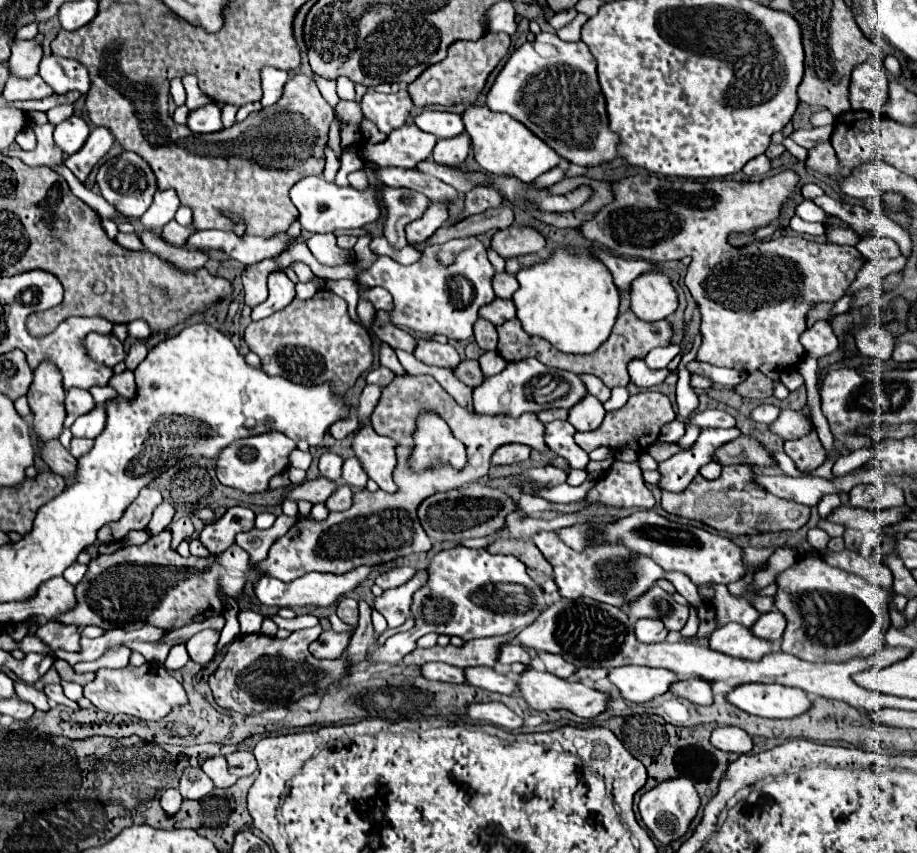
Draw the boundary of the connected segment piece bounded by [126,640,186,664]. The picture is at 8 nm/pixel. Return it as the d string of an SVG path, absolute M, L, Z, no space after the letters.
M168 640L168 642L126 642L126 648L134 650L134 652L140 652L148 662L158 662L158 664L164 664L168 652L172 646L176 644L182 644L186 640Z

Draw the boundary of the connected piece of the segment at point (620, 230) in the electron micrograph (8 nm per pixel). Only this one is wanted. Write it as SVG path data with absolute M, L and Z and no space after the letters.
M780 172L772 178L764 178L760 182L736 182L730 178L714 178L708 182L698 182L698 180L684 180L684 178L668 178L668 176L660 176L660 174L648 174L648 176L628 176L622 178L618 182L612 184L612 194L614 194L614 202L606 204L604 208L600 208L592 220L586 220L580 230L582 234L590 240L596 242L604 248L608 248L614 254L620 256L628 256L628 258L642 258L648 262L664 262L664 260L672 260L675 258L683 258L692 256L692 264L688 266L688 278L686 278L686 286L692 294L692 298L696 300L700 314L702 314L702 342L700 348L696 352L696 360L698 362L706 362L712 366L726 366L726 368L736 368L736 370L746 370L746 372L754 372L758 370L762 364L774 364L778 368L792 368L796 364L800 364L804 360L804 348L798 340L798 336L806 330L806 314L814 304L820 302L836 302L844 296L846 288L852 284L852 280L856 278L856 272L864 266L864 256L860 256L860 252L852 246L838 246L838 244L818 244L818 242L810 242L806 238L774 238L768 242L750 242L744 248L734 248L728 244L728 236L732 233L744 233L754 231L766 224L772 224L778 216L780 216L780 206L784 206L792 194L794 188L798 184L798 176L794 172Z

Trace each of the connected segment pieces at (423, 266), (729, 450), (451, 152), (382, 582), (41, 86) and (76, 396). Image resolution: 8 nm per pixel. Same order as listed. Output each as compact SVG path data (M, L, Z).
M470 236L428 246L420 260L410 266L378 256L358 274L358 286L364 290L382 286L392 294L394 308L390 312L390 322L394 326L430 336L444 334L448 340L466 340L472 336L472 324L478 320L480 306L496 298L492 276L494 268L486 256L484 244L476 236Z
M738 436L736 440L720 446L716 450L716 456L712 456L712 460L718 462L720 466L728 466L728 464L772 466L774 464L772 456L766 452L766 448L748 436Z
M460 134L456 138L438 140L434 146L432 158L436 164L442 164L442 166L458 166L466 160L468 150L470 150L470 136Z
M410 566L392 568L392 570L384 572L384 574L380 574L380 576L376 578L376 584L378 584L382 590L390 590L390 588L402 586L402 584L408 582L414 574L416 574L416 568L410 568Z
M36 74L32 78L14 78L10 76L4 92L2 92L4 100L14 102L14 100L38 100L38 98L46 98L52 96L52 88L48 88L48 84L44 84L44 80Z
M70 388L66 392L66 420L64 420L64 426L70 428L78 416L90 412L94 406L96 406L96 402L92 400L92 394L88 390Z

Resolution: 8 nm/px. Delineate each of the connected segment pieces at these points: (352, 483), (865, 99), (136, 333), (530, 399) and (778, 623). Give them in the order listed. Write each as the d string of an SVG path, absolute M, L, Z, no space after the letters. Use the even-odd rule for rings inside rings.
M348 458L348 460L344 460L342 482L348 484L350 488L366 488L368 474L364 472L364 468L362 468L362 464L360 464L358 458Z
M864 62L854 68L850 80L850 106L854 110L868 110L880 114L888 102L888 80L880 68Z
M134 320L134 322L130 322L130 324L128 324L128 330L130 330L130 336L132 336L132 338L138 338L138 340L150 336L148 322L144 322L144 320Z
M526 358L514 364L508 364L500 374L484 380L482 386L474 388L474 410L480 414L512 414L520 416L524 412L540 412L546 408L566 408L570 410L578 404L588 390L584 388L578 374L556 370L544 366L536 358Z
M774 610L774 612L762 614L762 616L754 622L754 626L752 626L750 630L752 630L752 634L754 634L756 638L774 642L774 640L780 640L780 638L782 638L784 628L786 628L784 616L782 616L778 610Z

